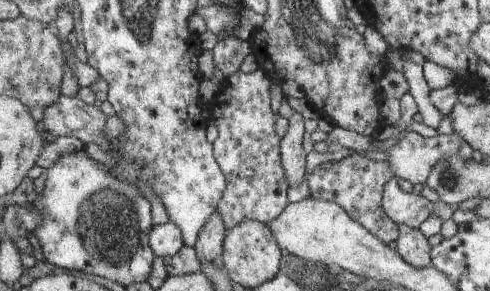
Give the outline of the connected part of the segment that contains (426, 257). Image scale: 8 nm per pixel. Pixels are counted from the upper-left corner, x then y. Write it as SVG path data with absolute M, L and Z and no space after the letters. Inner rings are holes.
M400 225L398 229L401 231L401 236L397 240L397 251L401 258L419 269L431 266L430 250L432 246L429 245L423 233L407 225Z

